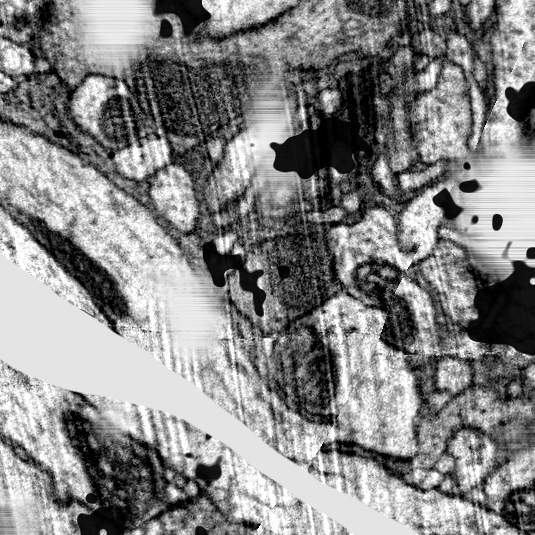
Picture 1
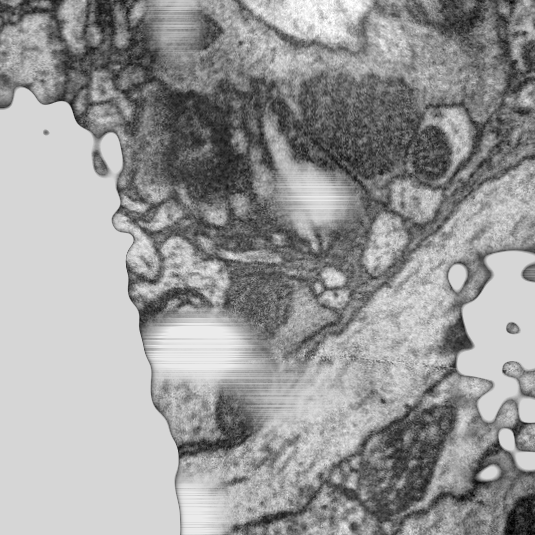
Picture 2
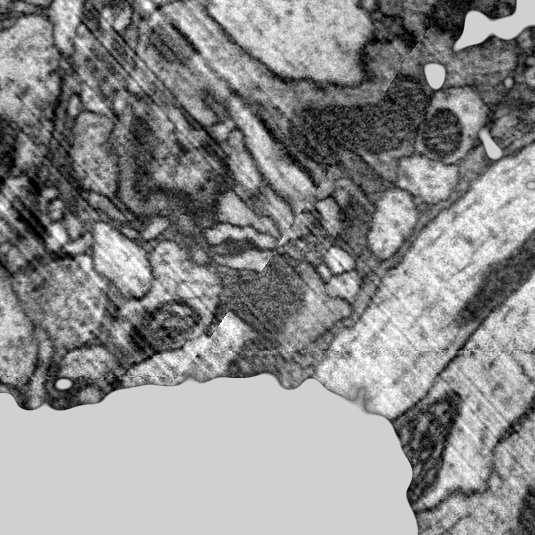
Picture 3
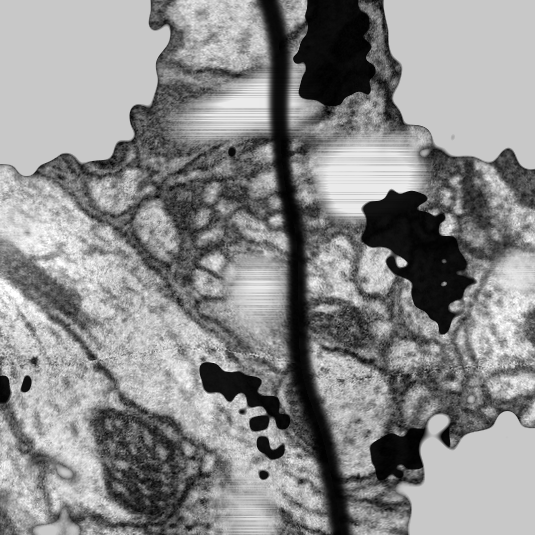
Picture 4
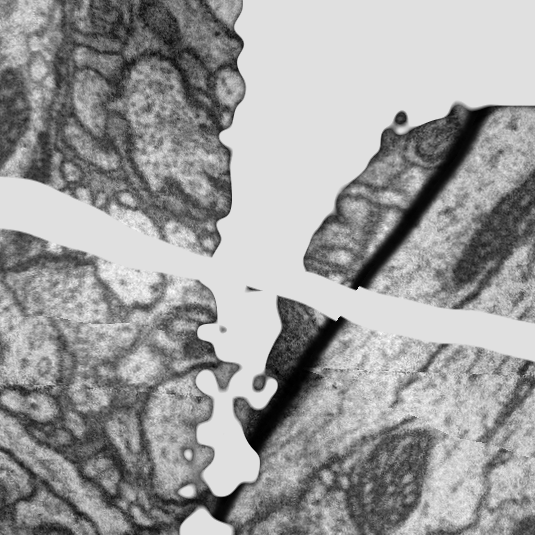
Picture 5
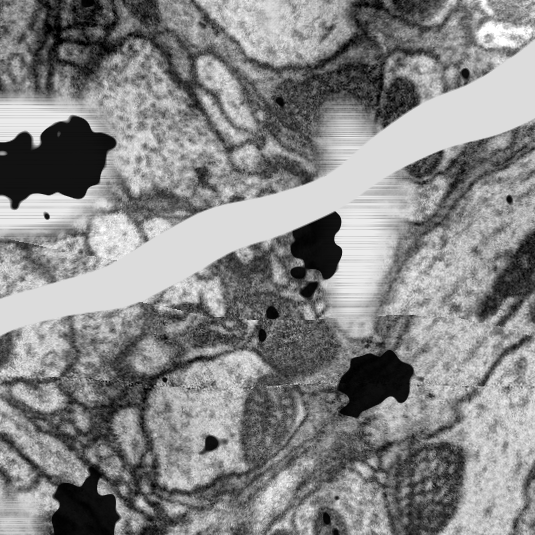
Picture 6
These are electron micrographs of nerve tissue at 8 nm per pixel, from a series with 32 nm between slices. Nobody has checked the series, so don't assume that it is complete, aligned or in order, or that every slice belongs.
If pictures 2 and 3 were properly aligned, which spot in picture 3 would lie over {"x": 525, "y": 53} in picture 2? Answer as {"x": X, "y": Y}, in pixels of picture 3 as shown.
{"x": 534, "y": 35}

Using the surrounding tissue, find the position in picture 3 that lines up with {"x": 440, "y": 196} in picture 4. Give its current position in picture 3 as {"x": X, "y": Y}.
{"x": 63, "y": 208}

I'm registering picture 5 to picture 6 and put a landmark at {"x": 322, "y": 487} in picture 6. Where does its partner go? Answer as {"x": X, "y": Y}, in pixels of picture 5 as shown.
{"x": 282, "y": 498}

